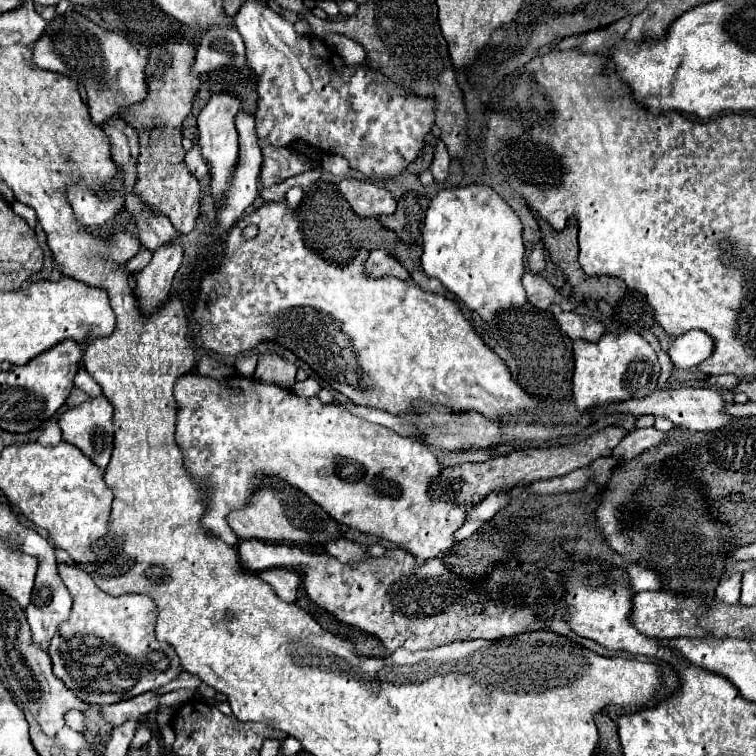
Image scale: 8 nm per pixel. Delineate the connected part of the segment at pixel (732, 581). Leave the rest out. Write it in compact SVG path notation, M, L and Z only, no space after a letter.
M733 574L725 580L721 580L719 588L715 590L715 600L731 606L731 604L739 602L739 594L741 594L741 576Z

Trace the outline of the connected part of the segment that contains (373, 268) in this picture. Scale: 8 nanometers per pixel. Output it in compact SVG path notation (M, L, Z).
M375 250L369 254L367 262L365 262L365 276L367 278L385 278L385 276L395 276L399 280L407 280L409 274L405 272L405 268L391 258L389 254Z

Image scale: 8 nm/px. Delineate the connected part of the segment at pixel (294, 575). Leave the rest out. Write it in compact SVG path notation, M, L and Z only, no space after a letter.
M271 568L271 570L259 572L259 578L265 580L267 584L271 584L279 598L283 598L285 602L295 602L295 594L297 594L297 588L301 584L301 576L297 570Z

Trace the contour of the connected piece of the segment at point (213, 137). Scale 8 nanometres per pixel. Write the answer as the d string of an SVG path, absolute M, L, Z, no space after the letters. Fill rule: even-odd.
M213 92L205 108L201 110L197 118L199 128L199 146L203 152L203 158L209 164L211 172L211 194L217 202L221 194L227 190L227 180L231 176L231 166L235 166L237 160L237 128L235 128L235 116L241 110L241 100L231 92Z

